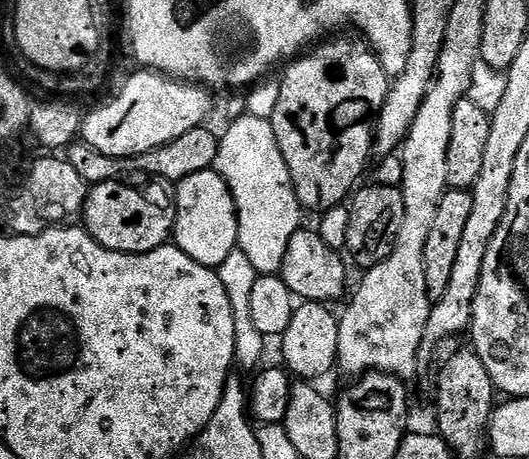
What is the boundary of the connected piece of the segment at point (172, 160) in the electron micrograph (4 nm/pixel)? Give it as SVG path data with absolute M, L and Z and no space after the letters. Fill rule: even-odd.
M203 125L196 129L188 129L184 137L176 137L176 141L168 141L168 145L152 149L143 155L137 155L127 160L109 159L97 153L91 153L85 146L71 145L65 148L64 158L91 184L105 183L107 180L114 181L125 167L131 167L134 171L143 171L146 177L153 177L158 181L165 181L170 185L177 185L183 179L192 177L192 173L204 173L214 167L218 156L219 136L209 131L209 126Z

